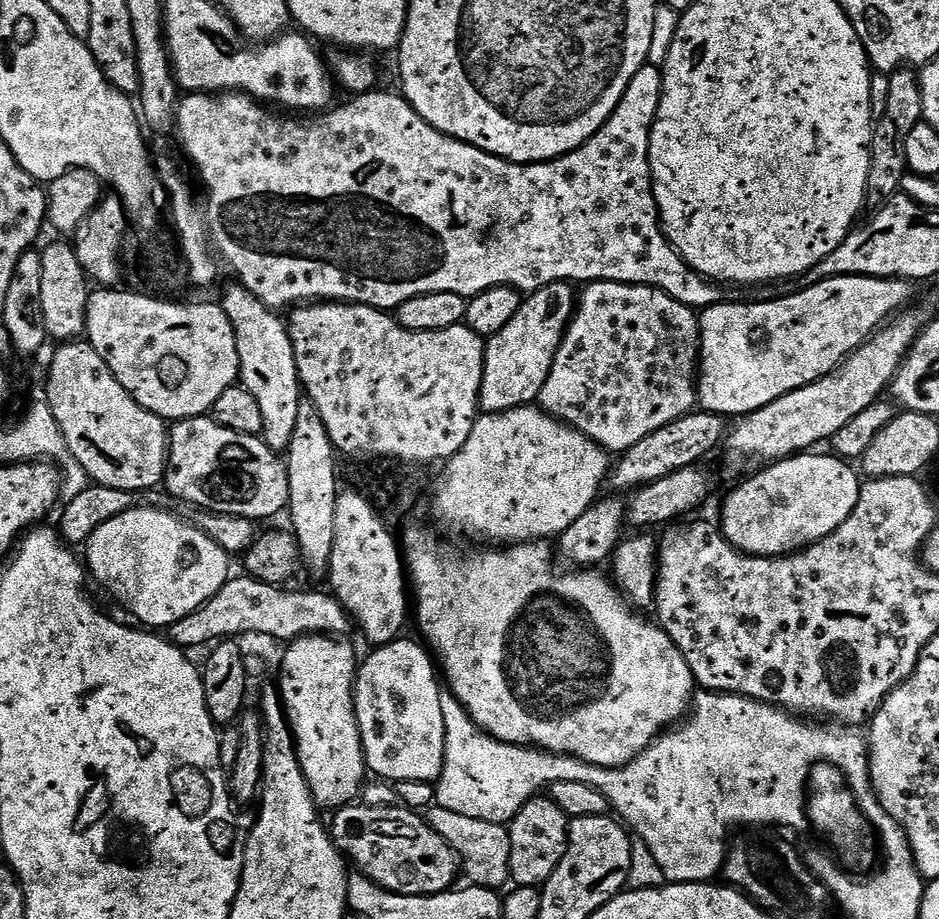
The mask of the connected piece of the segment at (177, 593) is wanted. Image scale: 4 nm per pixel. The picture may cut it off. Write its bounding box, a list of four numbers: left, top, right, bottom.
[86,508,230,630]

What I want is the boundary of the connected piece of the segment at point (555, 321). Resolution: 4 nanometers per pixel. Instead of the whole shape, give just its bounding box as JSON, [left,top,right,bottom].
[480,282,578,412]

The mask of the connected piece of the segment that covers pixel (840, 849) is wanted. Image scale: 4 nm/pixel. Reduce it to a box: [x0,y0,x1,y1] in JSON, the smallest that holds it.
[806,764,878,874]

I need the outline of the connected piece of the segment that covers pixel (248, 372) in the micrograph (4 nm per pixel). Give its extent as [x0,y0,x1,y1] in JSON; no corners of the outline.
[218,282,302,454]

